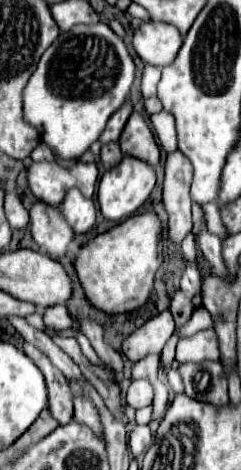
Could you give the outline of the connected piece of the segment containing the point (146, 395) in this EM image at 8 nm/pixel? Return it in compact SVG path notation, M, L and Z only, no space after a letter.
M133 380L127 390L127 406L133 410L145 408L153 402L153 386L149 380Z

